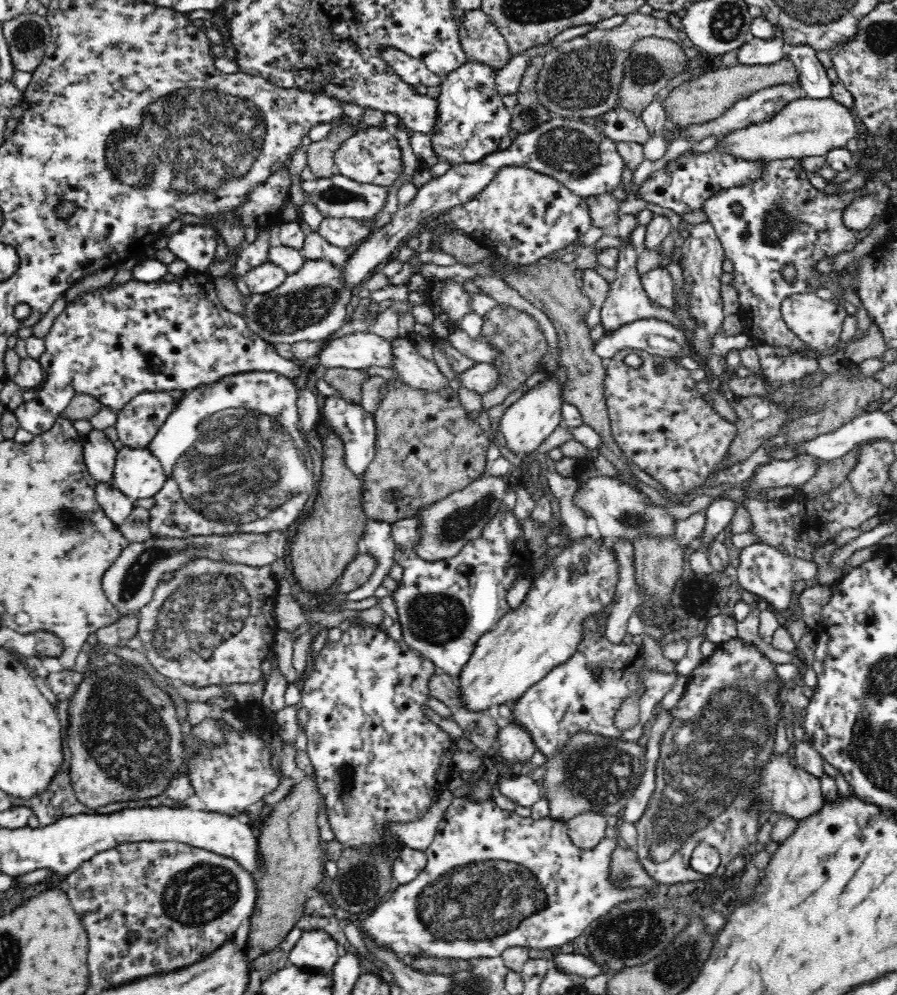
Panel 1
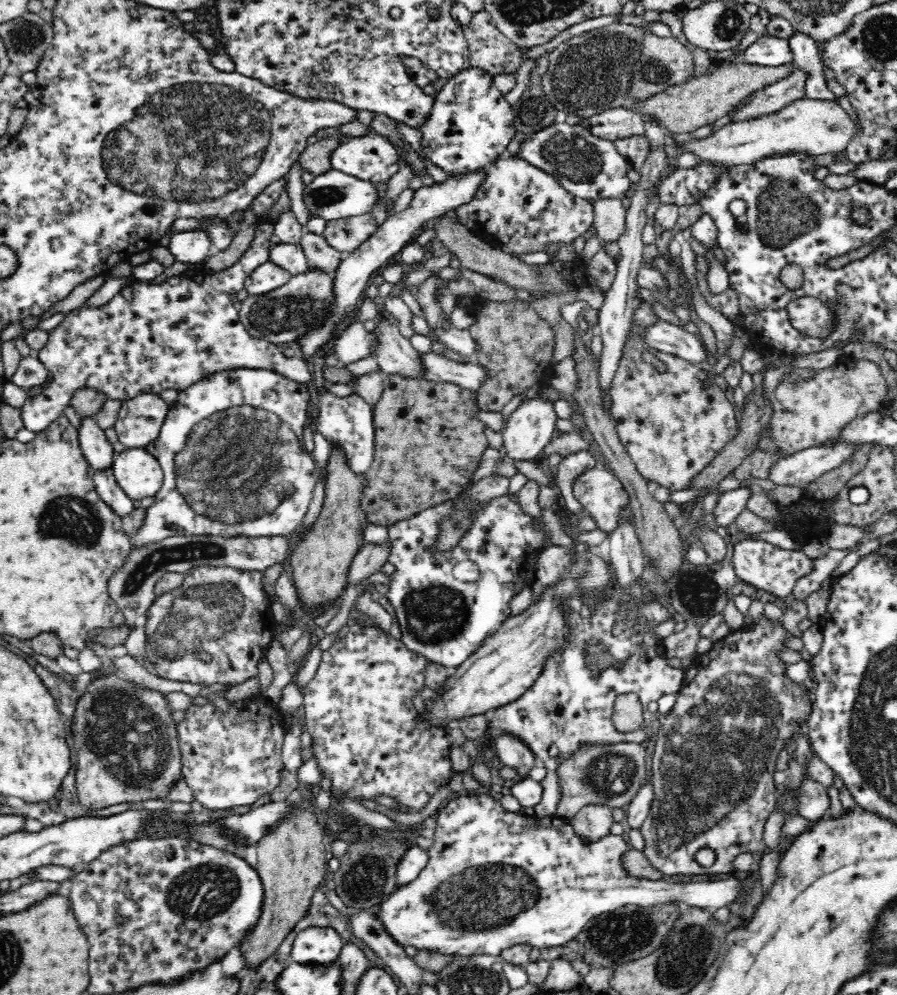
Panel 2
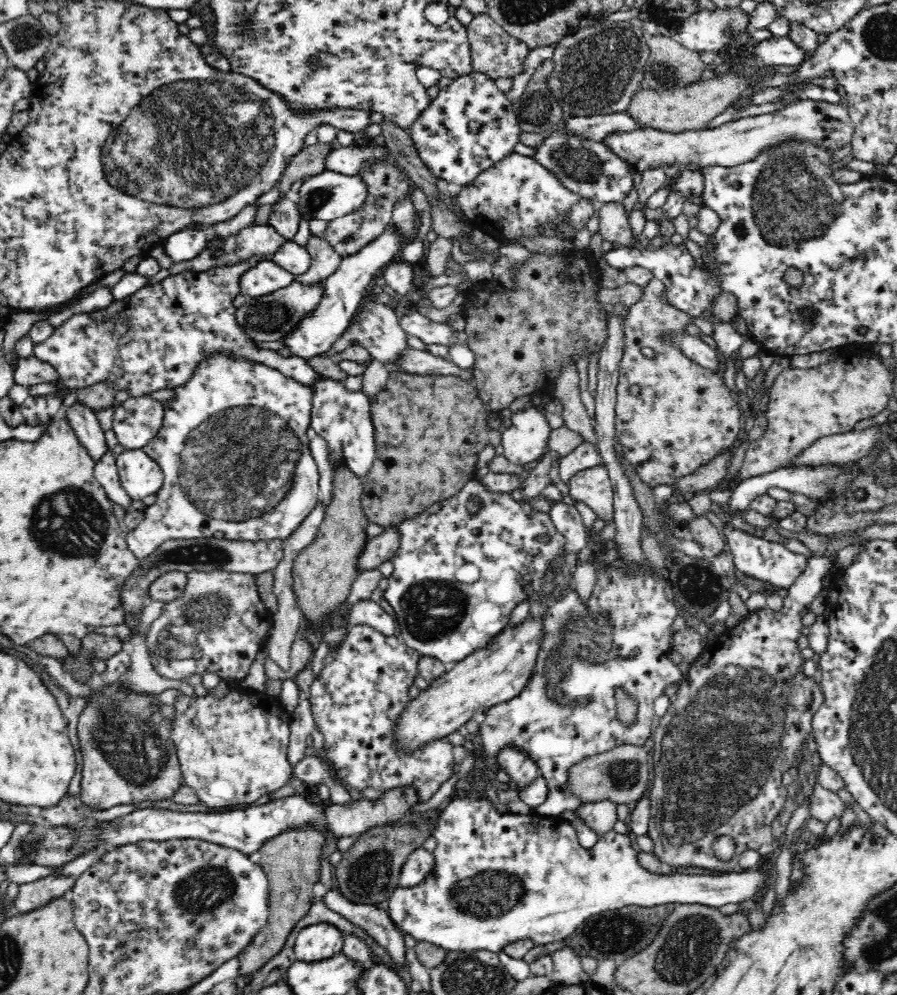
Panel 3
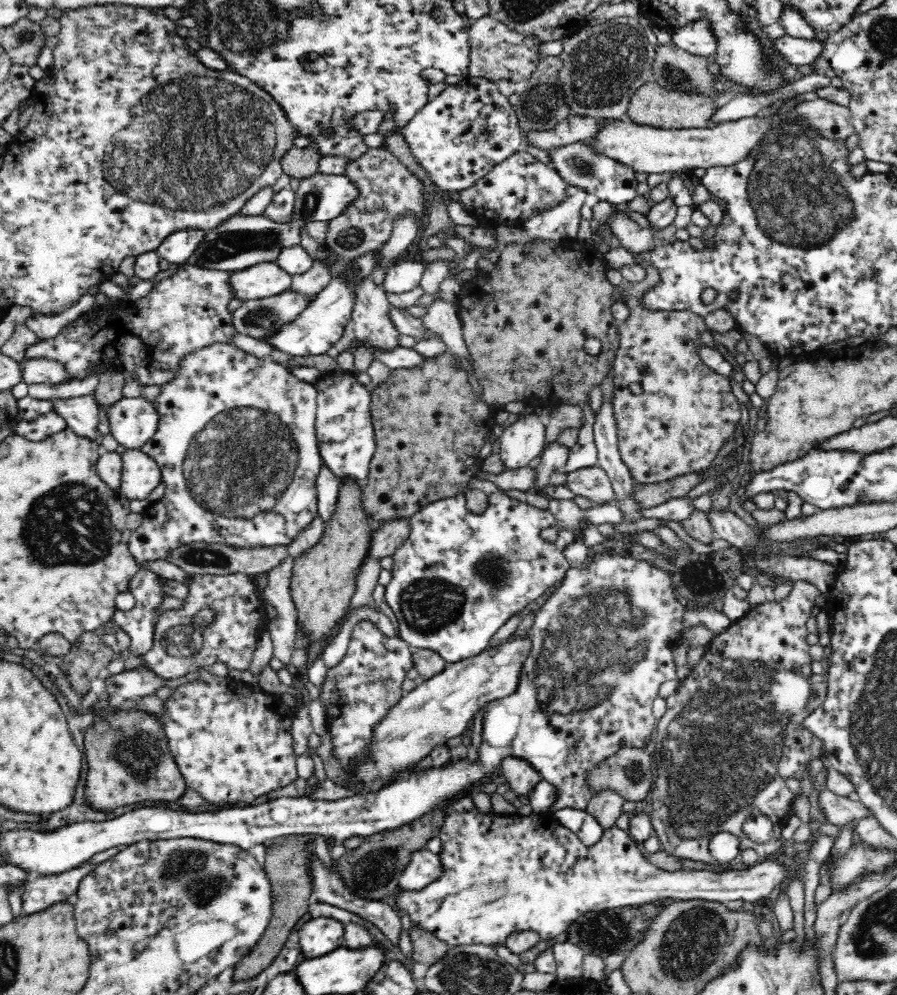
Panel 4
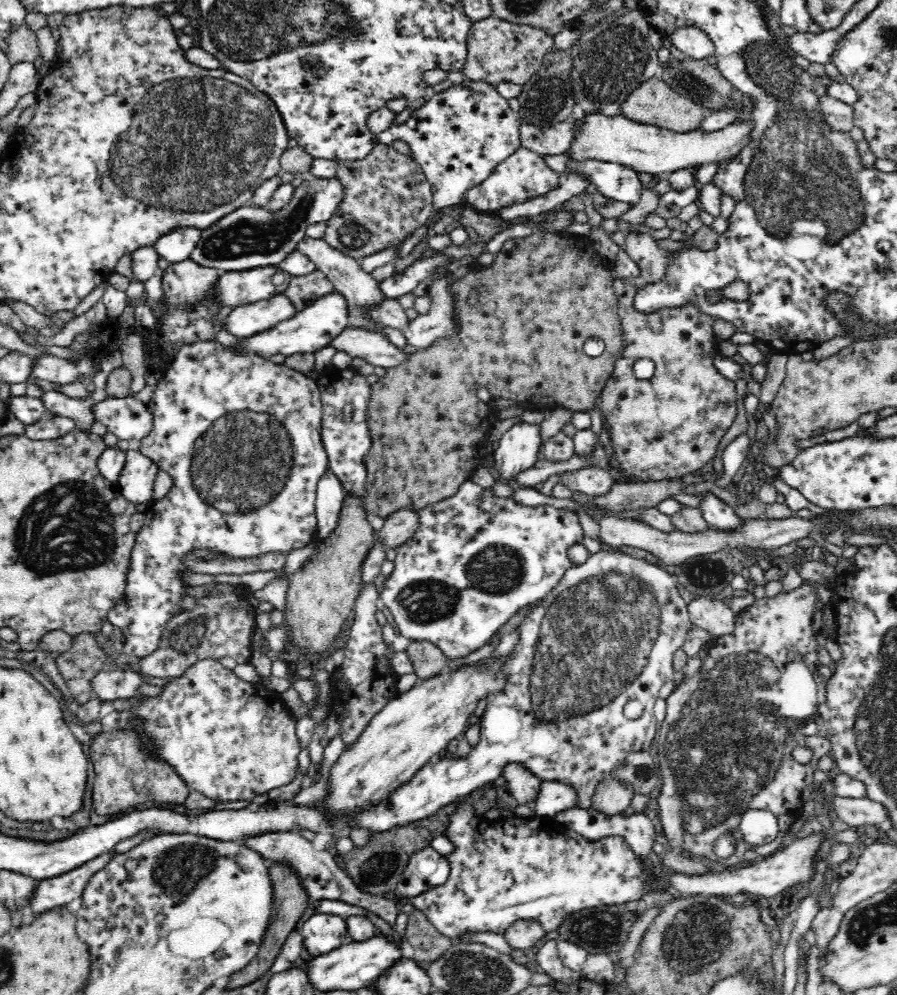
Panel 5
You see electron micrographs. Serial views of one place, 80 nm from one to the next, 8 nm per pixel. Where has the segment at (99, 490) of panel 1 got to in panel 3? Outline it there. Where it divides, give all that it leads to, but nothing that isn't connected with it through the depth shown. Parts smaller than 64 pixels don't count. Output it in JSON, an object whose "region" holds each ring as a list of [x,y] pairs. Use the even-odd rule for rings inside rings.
{"region":[[[108,450],[96,461],[94,476],[102,484],[102,487],[106,489],[106,493],[108,493],[110,499],[120,503],[120,505],[124,505],[124,509],[126,510],[130,508],[132,500],[120,482],[118,463],[116,463],[114,452]]]}

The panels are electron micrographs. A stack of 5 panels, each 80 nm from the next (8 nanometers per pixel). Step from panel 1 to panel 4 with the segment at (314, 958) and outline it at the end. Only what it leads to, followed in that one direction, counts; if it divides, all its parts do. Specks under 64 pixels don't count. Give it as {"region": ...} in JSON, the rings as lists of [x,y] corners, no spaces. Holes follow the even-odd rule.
{"region":[[[317,916],[302,921],[299,926],[299,943],[302,959],[324,956],[336,947],[346,947],[345,925],[332,917]]]}

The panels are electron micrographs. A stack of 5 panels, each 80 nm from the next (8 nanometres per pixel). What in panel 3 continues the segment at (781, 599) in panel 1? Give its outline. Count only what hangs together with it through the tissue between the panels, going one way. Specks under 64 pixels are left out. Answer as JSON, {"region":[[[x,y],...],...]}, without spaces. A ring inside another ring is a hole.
{"region":[[[730,522],[724,523],[724,530],[720,530],[720,534],[726,538],[735,566],[743,575],[756,577],[779,588],[788,589],[809,568],[807,556],[795,554],[780,543],[756,537],[746,530],[738,530],[736,526],[730,526]]]}

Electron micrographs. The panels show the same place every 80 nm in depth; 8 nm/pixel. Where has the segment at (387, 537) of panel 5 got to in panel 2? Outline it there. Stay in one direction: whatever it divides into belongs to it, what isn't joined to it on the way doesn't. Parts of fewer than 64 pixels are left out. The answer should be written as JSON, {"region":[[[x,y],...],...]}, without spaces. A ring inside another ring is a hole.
{"region":[[[372,543],[361,547],[359,554],[356,554],[347,571],[347,587],[366,583],[372,574],[380,572],[388,560],[390,549],[391,545],[374,545]]]}

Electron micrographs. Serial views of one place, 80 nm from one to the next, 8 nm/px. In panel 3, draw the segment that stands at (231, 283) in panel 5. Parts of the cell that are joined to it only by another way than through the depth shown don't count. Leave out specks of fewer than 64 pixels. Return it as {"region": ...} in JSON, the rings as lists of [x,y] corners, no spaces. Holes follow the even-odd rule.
{"region":[[[266,259],[258,261],[245,270],[244,274],[239,276],[237,284],[242,296],[260,298],[260,296],[274,294],[276,290],[290,286],[293,280],[293,274],[278,266],[274,261]]]}

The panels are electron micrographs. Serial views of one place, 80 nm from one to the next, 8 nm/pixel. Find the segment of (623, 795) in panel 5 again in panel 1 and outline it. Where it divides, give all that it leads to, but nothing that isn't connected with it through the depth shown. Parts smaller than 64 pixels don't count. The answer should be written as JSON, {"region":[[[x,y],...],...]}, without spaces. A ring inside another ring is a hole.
{"region":[[[582,813],[566,821],[569,838],[580,849],[591,849],[605,838],[606,817]]]}

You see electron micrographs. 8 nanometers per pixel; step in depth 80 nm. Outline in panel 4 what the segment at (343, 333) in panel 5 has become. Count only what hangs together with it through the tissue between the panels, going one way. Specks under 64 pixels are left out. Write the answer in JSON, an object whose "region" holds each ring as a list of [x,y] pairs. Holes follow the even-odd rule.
{"region":[[[354,339],[349,342],[349,348],[358,350],[358,348],[366,348],[374,360],[380,360],[389,369],[403,369],[416,366],[424,356],[413,348],[398,345],[395,347],[378,347],[368,343],[366,339]]]}

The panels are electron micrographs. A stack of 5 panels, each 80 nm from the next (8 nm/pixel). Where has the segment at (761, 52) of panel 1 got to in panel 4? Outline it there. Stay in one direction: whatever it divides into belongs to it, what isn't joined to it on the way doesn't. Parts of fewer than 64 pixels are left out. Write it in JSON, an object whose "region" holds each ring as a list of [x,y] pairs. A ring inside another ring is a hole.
{"region":[[[788,34],[773,40],[772,46],[774,52],[780,57],[784,57],[789,64],[812,65],[824,52],[825,40],[820,38],[798,38]]]}

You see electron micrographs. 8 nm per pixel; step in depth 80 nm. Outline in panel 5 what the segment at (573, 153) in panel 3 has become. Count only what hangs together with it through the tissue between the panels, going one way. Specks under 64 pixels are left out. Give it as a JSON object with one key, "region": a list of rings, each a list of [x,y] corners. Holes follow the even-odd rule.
{"region":[[[568,157],[566,168],[567,171],[576,169],[584,173],[586,177],[590,177],[592,187],[596,186],[592,189],[598,190],[603,196],[612,197],[620,202],[632,204],[632,206],[640,202],[644,184],[638,172],[630,167],[610,162],[573,162]]]}

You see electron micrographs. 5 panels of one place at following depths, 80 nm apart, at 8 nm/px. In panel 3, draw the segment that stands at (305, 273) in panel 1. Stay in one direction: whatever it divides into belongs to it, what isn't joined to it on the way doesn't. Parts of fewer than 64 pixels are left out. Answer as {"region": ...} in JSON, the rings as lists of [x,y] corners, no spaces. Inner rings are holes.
{"region":[[[294,279],[290,286],[276,290],[274,294],[260,296],[260,298],[246,297],[244,304],[236,309],[236,322],[253,341],[281,340],[284,335],[287,335],[287,332],[293,331],[298,321],[321,301],[322,291],[322,284],[320,286],[302,286]]]}

